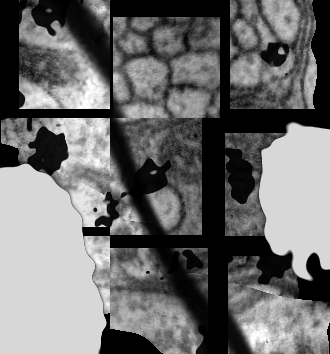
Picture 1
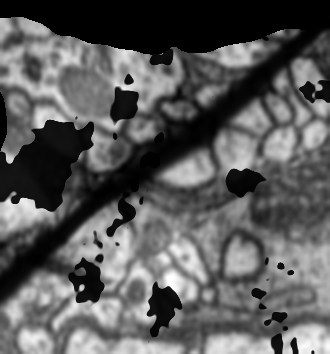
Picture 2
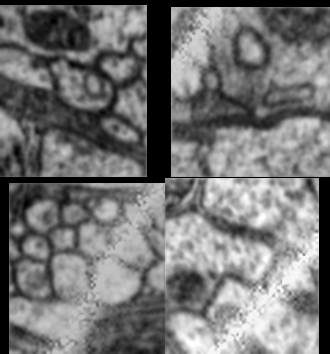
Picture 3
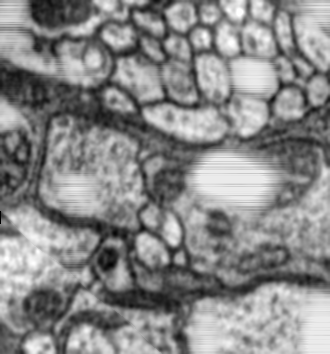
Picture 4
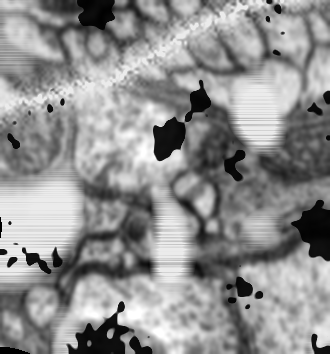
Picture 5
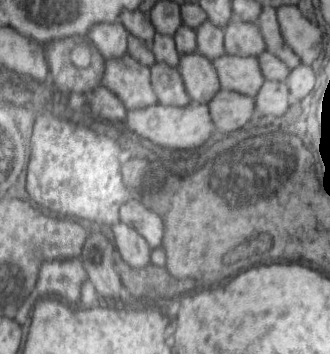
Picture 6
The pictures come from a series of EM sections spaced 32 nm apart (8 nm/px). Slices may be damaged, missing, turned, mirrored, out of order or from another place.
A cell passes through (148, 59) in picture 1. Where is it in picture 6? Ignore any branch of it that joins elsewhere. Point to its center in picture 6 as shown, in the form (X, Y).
(200, 76)

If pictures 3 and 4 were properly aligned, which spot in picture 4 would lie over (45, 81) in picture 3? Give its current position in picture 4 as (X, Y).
(48, 64)

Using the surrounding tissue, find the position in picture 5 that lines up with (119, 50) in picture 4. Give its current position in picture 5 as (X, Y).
(120, 35)

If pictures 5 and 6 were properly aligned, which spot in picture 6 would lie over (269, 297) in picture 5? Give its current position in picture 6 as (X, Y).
(204, 326)

